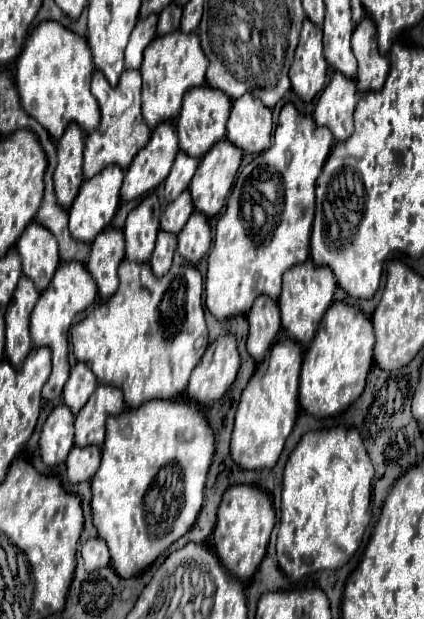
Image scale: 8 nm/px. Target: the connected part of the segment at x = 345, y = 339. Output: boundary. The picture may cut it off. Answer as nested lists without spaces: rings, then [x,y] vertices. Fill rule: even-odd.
[[[334,303],[320,329],[306,349],[300,373],[300,405],[314,417],[334,417],[346,411],[364,391],[366,375],[372,367],[374,331],[370,319],[356,307]]]

